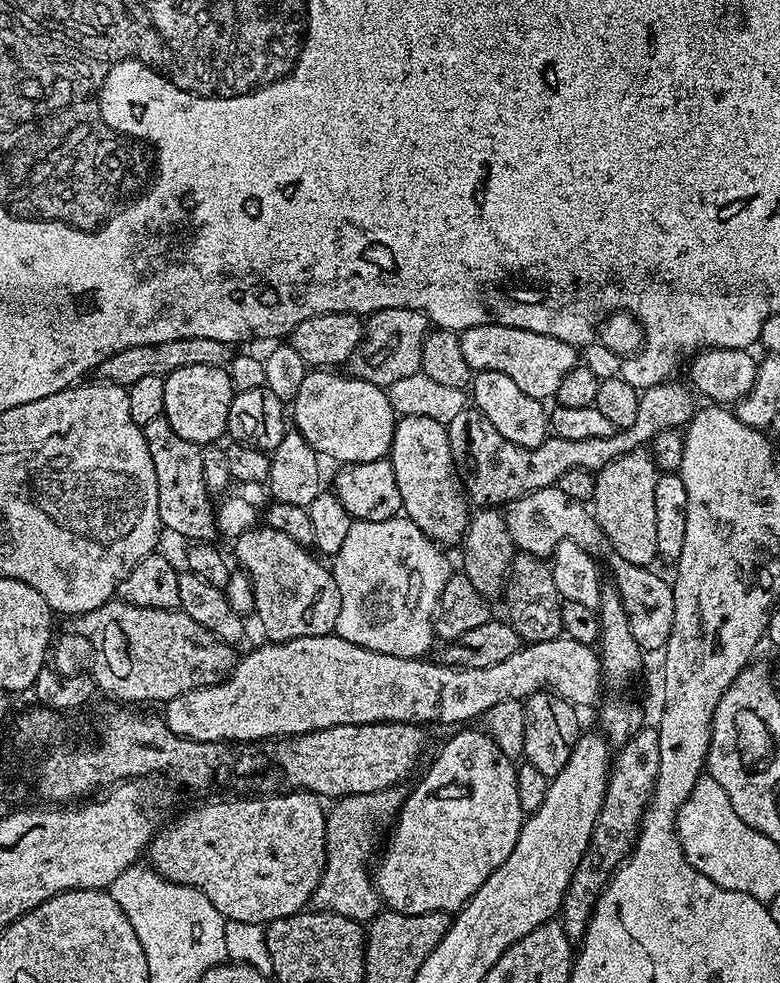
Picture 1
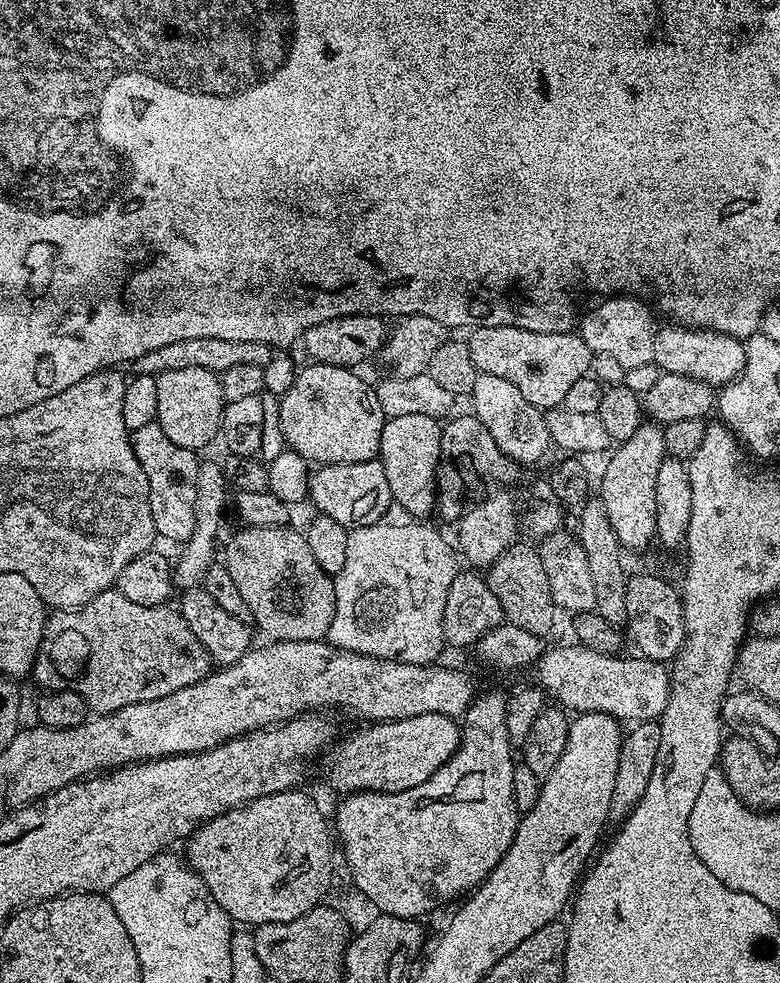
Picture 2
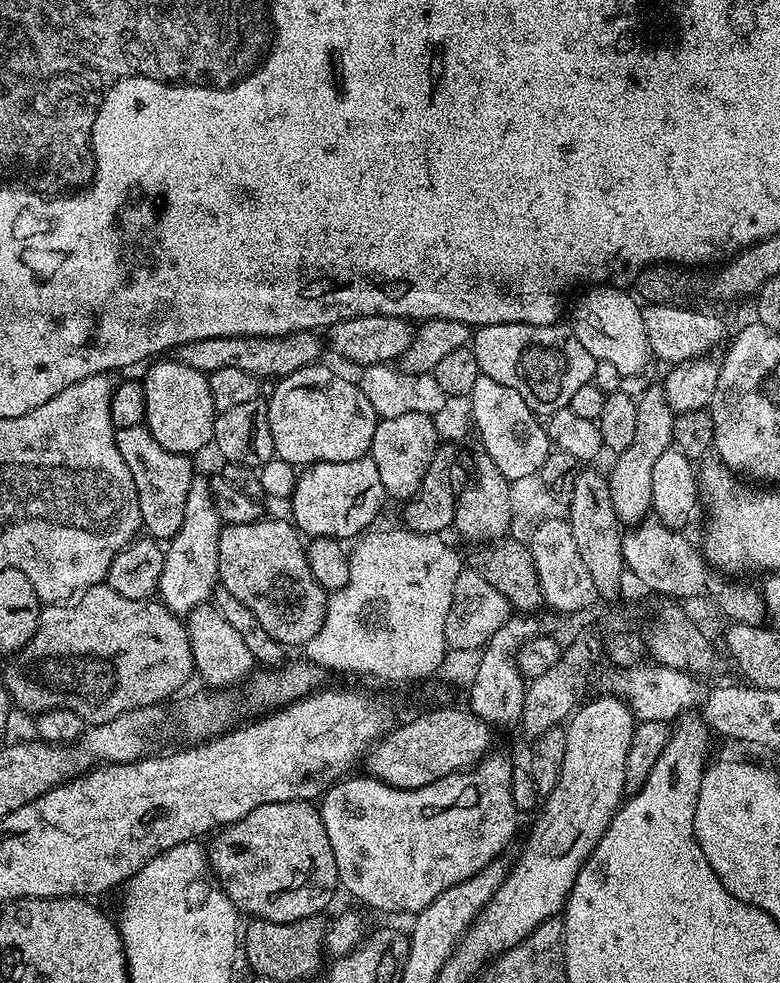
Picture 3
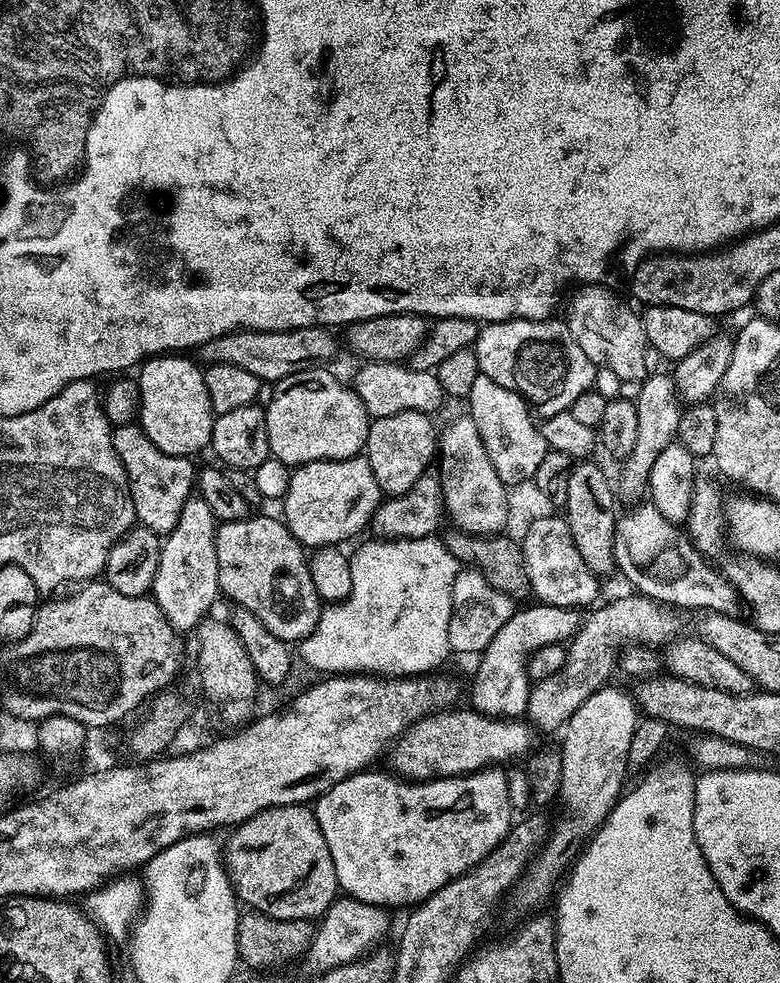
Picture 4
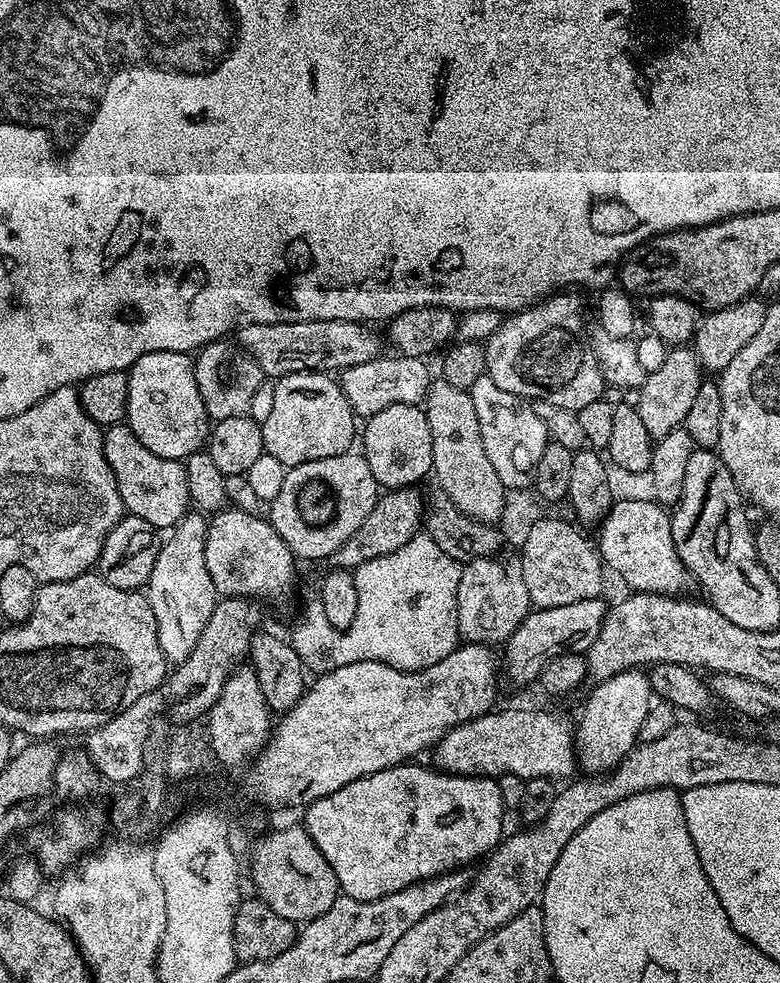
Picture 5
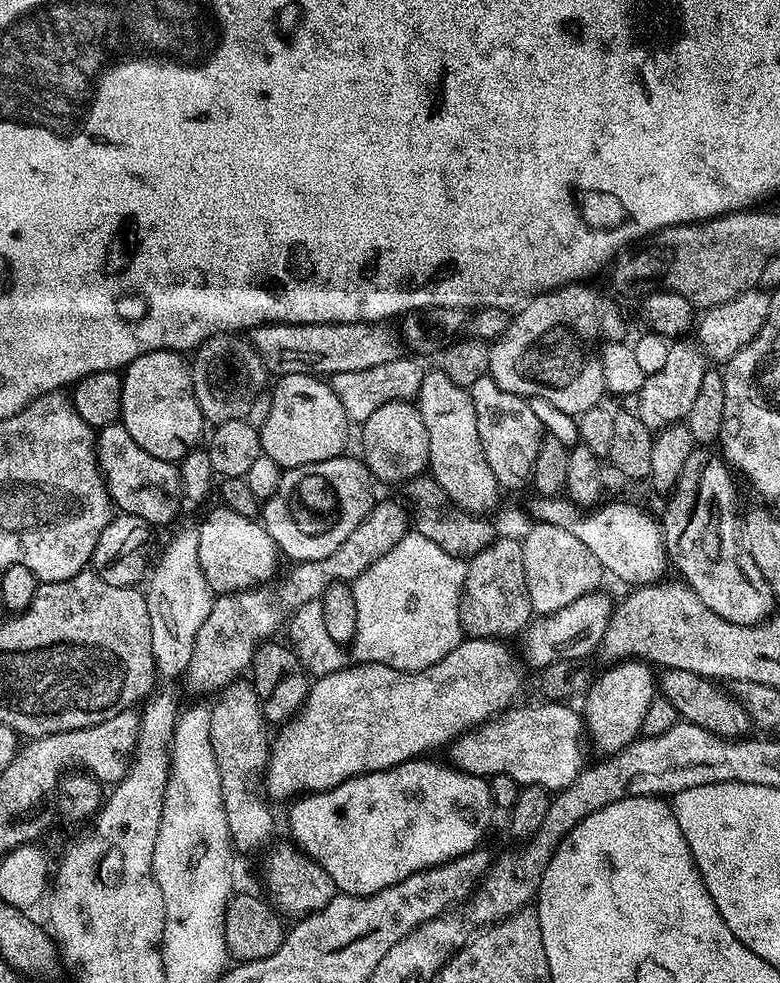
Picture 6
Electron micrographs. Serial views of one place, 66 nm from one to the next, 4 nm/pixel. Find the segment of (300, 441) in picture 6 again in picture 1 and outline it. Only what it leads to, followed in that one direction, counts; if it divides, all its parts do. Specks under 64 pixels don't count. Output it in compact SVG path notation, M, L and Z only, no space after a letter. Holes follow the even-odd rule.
M312 370L290 403L290 420L321 457L341 460L344 466L385 459L392 451L398 419L387 391L365 380L335 376L332 370Z

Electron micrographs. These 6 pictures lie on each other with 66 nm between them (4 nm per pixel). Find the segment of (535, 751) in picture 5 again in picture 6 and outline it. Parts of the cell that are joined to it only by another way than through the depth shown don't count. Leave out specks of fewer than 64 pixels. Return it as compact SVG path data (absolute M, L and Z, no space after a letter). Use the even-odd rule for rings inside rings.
M539 702L529 708L513 706L455 741L455 767L472 776L491 778L506 774L521 786L537 784L555 794L570 786L586 767L586 723L575 707L564 702Z

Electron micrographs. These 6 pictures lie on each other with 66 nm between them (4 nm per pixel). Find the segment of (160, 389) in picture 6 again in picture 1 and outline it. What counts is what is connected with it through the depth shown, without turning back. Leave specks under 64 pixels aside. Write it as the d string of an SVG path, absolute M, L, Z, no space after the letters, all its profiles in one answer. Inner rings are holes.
M182 366L164 377L166 400L164 419L170 422L174 434L201 446L213 445L228 430L230 402L234 395L232 380L224 368L214 366Z

